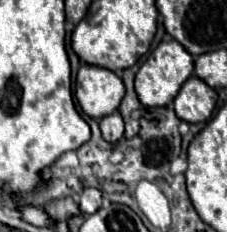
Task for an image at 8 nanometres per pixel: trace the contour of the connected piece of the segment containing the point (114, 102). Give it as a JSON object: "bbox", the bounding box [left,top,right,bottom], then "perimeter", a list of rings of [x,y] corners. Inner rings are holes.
{"bbox":[75,64,125,120],"perimeter":[[[81,64],[75,96],[81,110],[87,116],[99,120],[119,108],[125,96],[125,86],[115,72],[91,64]]]}

